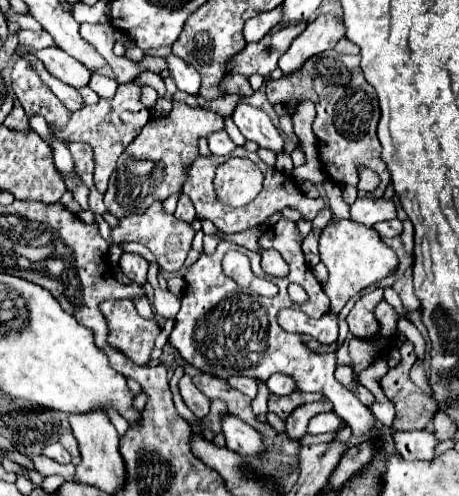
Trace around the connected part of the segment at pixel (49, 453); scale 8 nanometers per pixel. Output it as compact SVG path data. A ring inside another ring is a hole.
M60 443L46 445L46 447L44 447L44 455L46 455L46 457L52 457L52 459L58 461L58 463L70 463L70 455L68 455L68 451L66 451Z

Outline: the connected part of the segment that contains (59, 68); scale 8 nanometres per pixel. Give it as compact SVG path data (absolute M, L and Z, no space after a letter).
M18 44L15 53L20 56L20 53L34 53L40 57L40 61L46 65L46 69L60 81L64 81L66 85L72 87L84 87L88 85L90 79L90 71L76 61L74 57L70 57L68 53L64 53L58 47L46 47L42 51L37 51L31 46Z

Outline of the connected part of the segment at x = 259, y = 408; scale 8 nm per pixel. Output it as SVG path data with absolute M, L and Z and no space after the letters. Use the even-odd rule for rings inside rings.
M260 381L258 395L256 395L256 399L252 401L252 409L254 409L254 413L256 413L256 415L264 415L264 413L268 411L268 409L266 409L268 395L270 395L270 391L268 391L268 385L266 385L266 381Z

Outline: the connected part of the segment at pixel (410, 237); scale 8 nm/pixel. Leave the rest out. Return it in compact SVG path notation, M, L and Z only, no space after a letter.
M404 219L402 223L404 223L404 231L402 231L400 239L402 239L402 245L404 245L406 253L412 255L412 251L414 251L414 227L412 227L410 219Z

